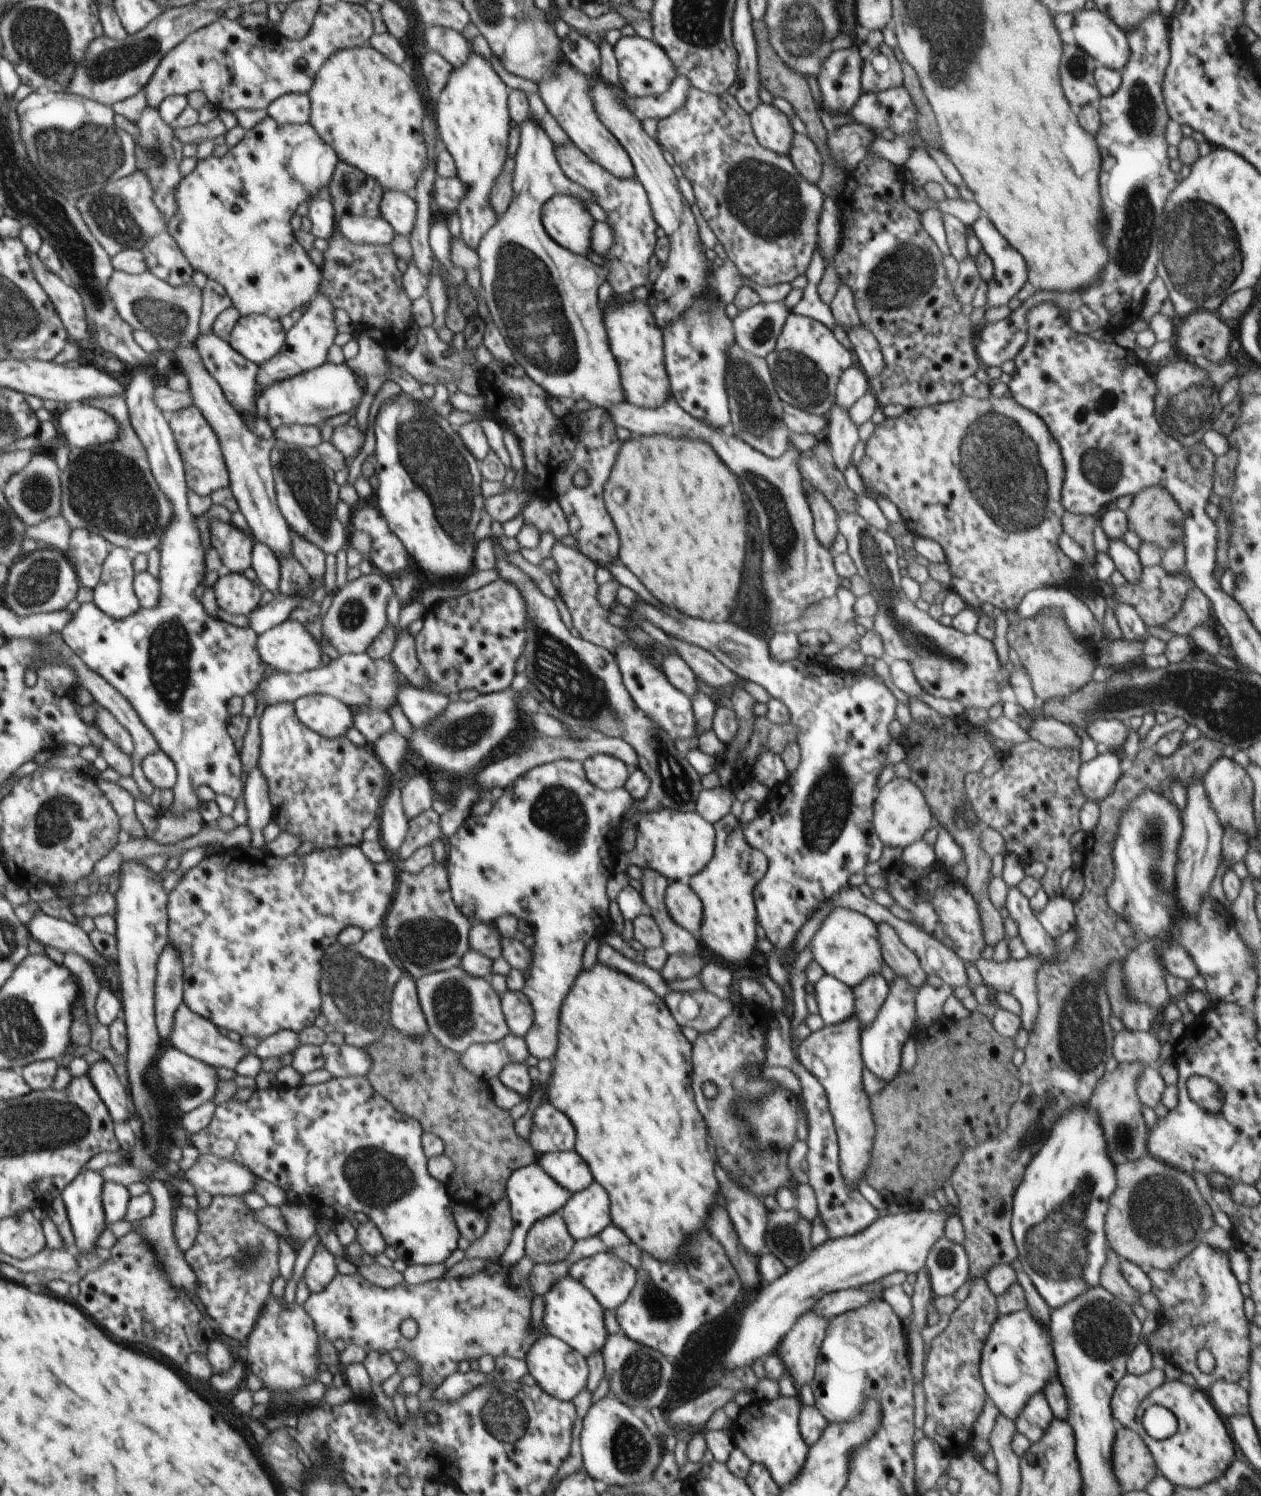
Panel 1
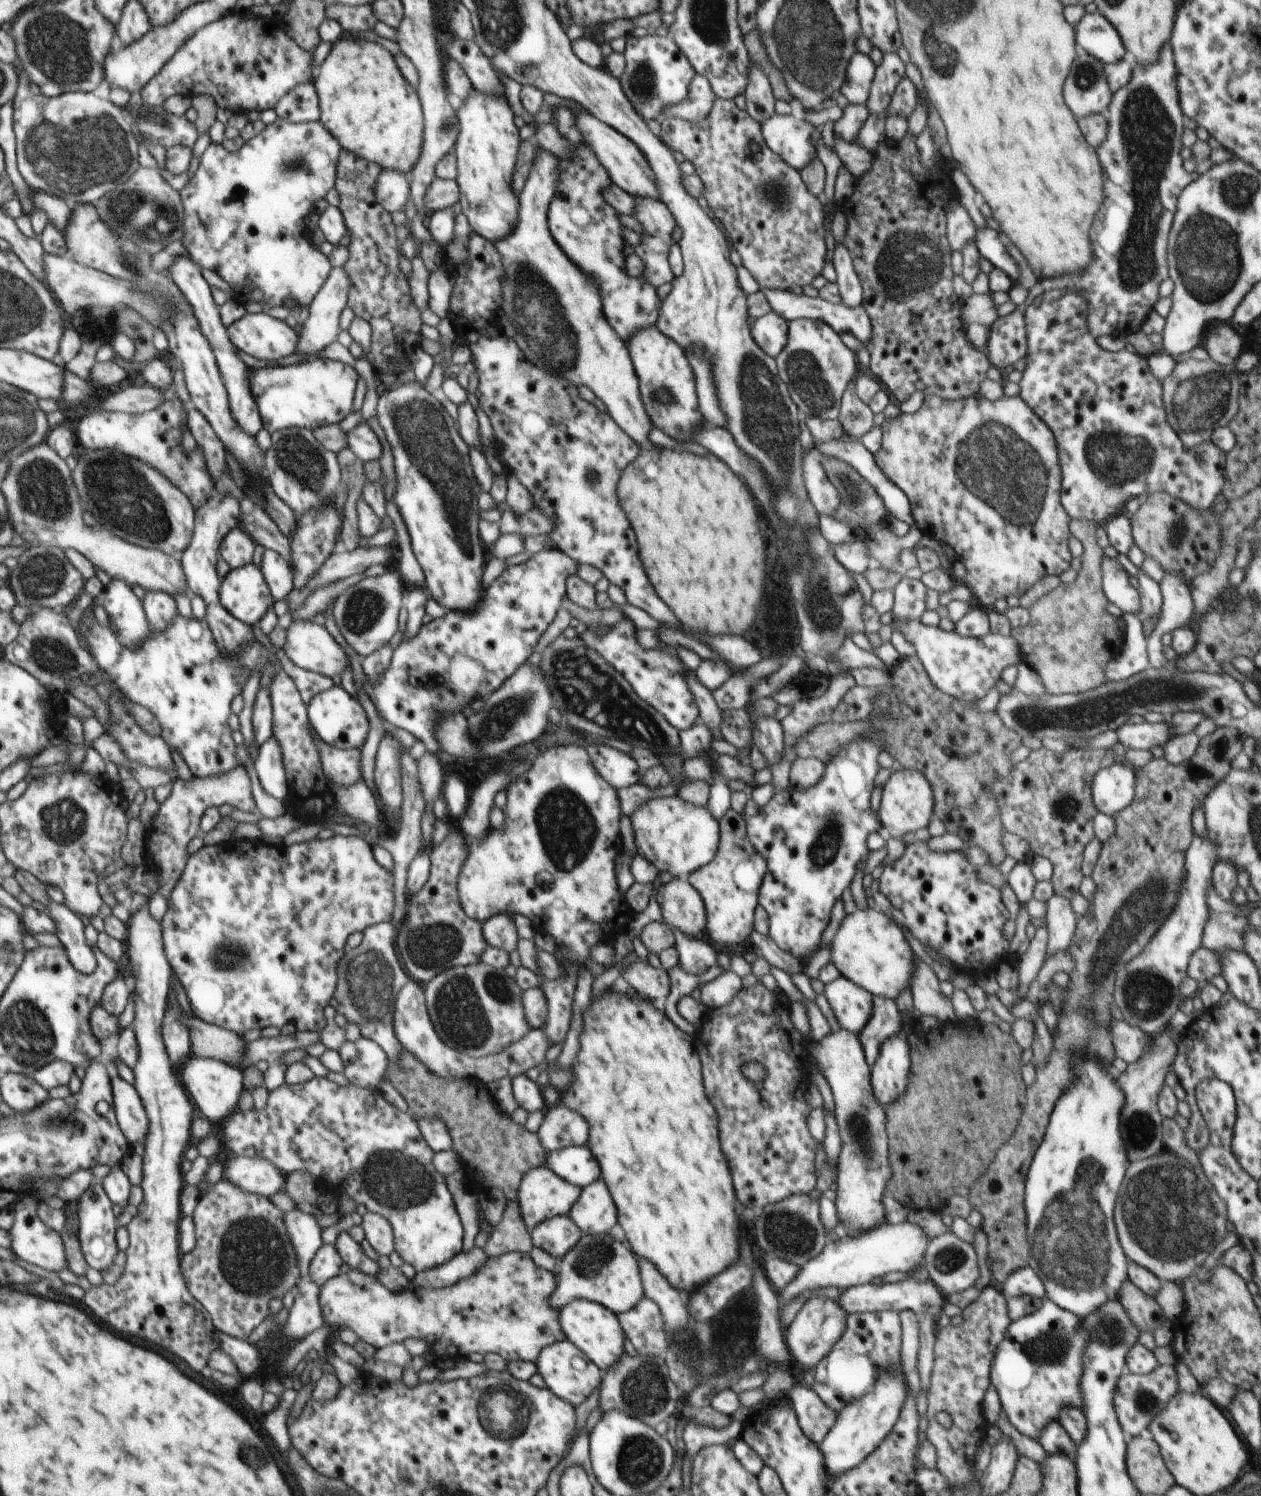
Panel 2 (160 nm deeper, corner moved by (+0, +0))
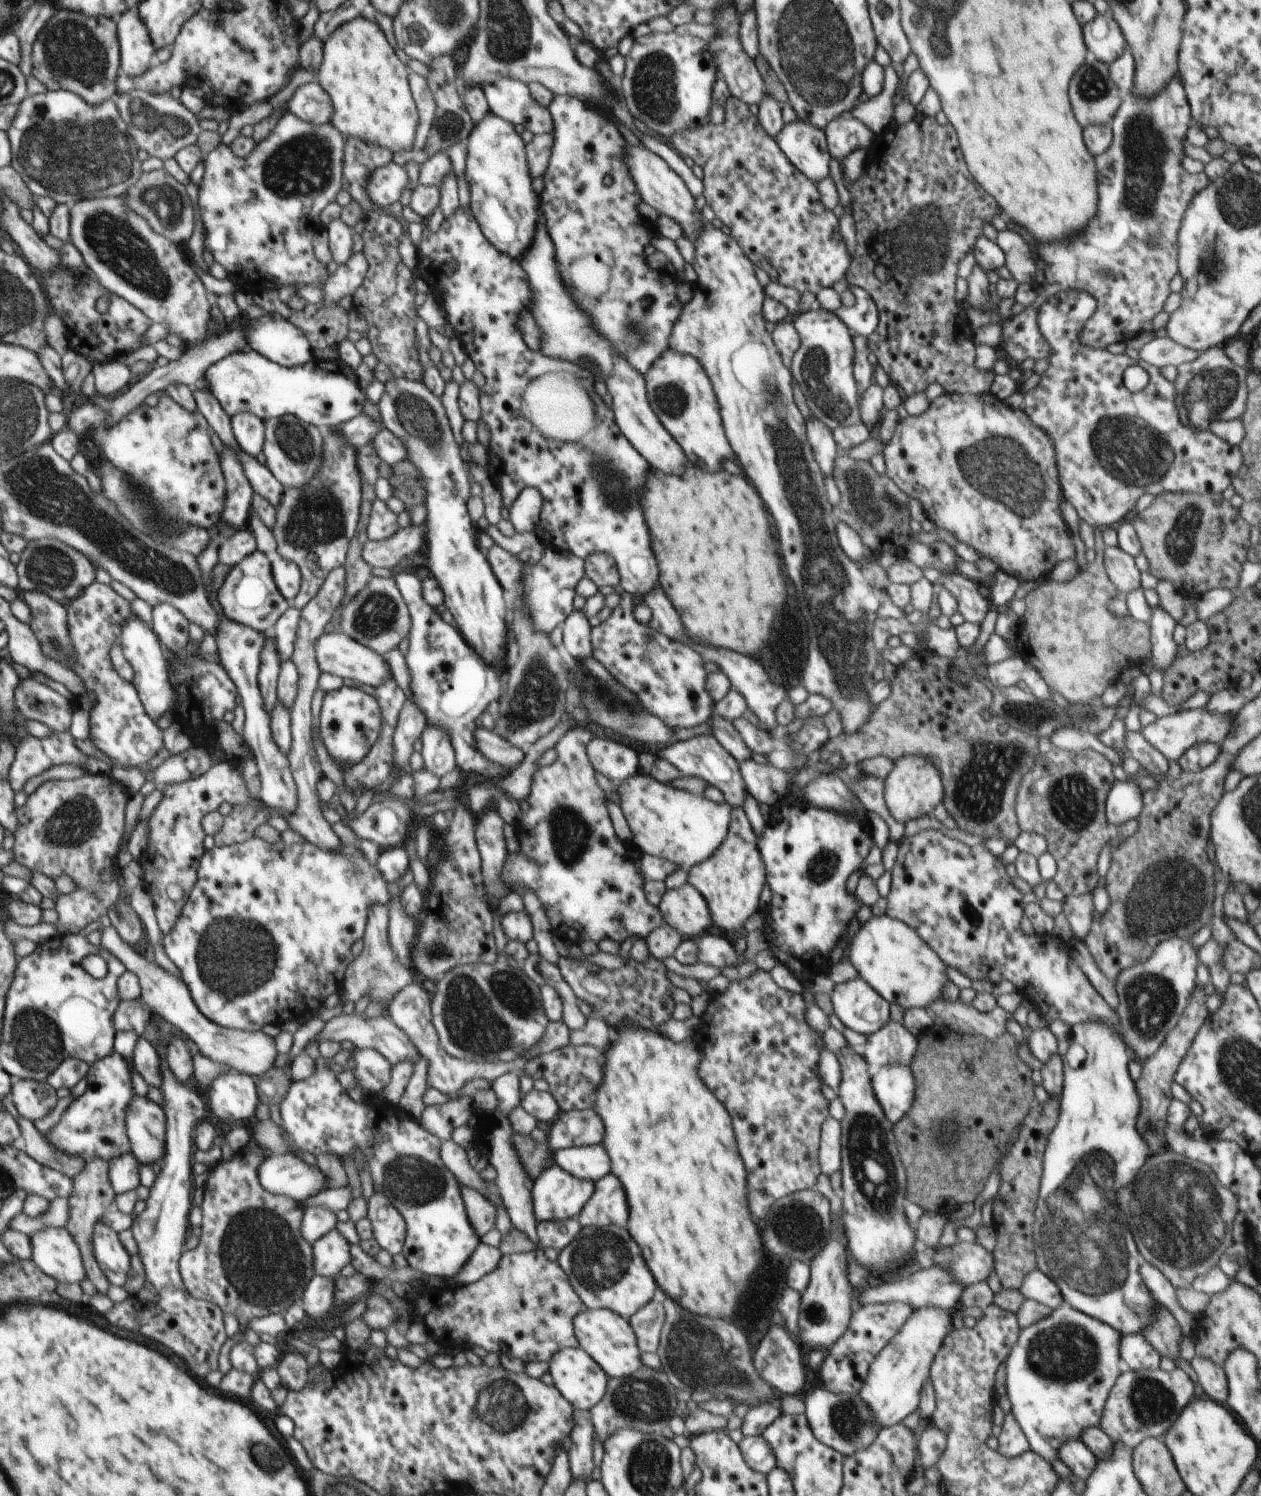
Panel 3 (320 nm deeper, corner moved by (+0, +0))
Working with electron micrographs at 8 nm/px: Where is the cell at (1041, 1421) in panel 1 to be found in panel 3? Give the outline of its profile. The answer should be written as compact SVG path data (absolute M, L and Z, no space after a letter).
M1081 1441L1064 1443L1059 1448L1059 1460L1072 1471L1074 1476L1086 1480L1097 1465L1097 1456Z

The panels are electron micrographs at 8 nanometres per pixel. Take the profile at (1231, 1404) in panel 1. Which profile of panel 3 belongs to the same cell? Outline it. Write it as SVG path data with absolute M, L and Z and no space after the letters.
M1196 1355L1191 1360L1191 1365L1198 1376L1198 1382L1204 1389L1204 1396L1224 1404L1229 1393L1225 1370L1212 1360L1200 1355Z

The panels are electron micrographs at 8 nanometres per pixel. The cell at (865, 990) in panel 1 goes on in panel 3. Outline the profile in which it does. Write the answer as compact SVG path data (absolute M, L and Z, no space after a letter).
M889 1020L878 1032L867 1036L867 1042L860 1051L868 1065L868 1074L873 1078L879 1068L888 1065L902 1065L910 1068L910 1062L916 1054L918 1039L903 1024Z

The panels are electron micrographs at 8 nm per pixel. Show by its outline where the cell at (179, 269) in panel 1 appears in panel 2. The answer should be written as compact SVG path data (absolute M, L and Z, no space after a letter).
M178 257L166 270L173 278L173 281L181 288L181 291L187 296L188 302L192 305L193 313L198 321L198 326L200 326L200 332L206 336L206 340L208 340L208 344L210 344L210 348L214 352L216 366L218 366L220 376L222 376L222 380L224 381L229 398L229 408L236 420L236 424L244 432L248 432L250 436L256 436L262 430L263 424L254 396L252 396L252 390L250 390L251 370L239 357L236 352L237 349L232 345L228 337L227 328L224 327L221 321L219 307L212 297L211 286L202 277L200 267L190 260L190 258Z

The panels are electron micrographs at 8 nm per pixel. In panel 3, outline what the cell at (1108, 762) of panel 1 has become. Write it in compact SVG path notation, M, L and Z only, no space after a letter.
M1129 776L1128 781L1115 780L1108 791L1105 813L1112 829L1137 819L1143 809L1143 792Z

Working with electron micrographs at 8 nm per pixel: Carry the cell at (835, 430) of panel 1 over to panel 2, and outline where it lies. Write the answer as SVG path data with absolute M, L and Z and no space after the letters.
M852 379L841 398L838 420L842 423L847 440L860 440L872 427L874 427L873 410L860 400Z

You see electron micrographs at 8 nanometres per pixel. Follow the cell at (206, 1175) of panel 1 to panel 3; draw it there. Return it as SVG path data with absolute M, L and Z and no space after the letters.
M284 1153L279 1155L270 1154L268 1158L265 1158L263 1164L259 1166L259 1181L273 1195L286 1195L302 1203L325 1189L326 1177L317 1165L308 1164L294 1153Z

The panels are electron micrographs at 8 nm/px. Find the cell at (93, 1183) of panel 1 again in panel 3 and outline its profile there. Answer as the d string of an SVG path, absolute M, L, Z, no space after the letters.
M103 1218L95 1224L93 1250L109 1282L123 1287L130 1272L130 1256L120 1244L115 1229L105 1225Z

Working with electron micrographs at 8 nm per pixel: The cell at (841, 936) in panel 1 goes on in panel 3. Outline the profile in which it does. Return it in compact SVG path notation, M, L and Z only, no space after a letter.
M887 914L873 916L869 922L862 923L859 932L852 940L849 961L876 992L880 993L889 1003L900 1004L904 1009L927 1008L942 998L944 987L947 986L947 964L920 938L917 932L901 920L893 919Z

